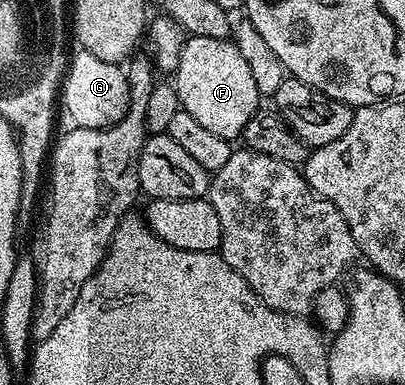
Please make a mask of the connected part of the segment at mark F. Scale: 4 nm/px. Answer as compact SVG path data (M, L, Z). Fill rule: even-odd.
M186 37L185 47L179 56L179 68L175 72L175 85L181 109L195 116L195 120L199 120L203 128L215 132L215 136L223 136L230 140L240 139L243 128L247 128L247 120L251 120L251 116L258 113L257 101L262 101L263 98L255 88L255 80L251 77L243 55L239 53L236 41L229 38Z

